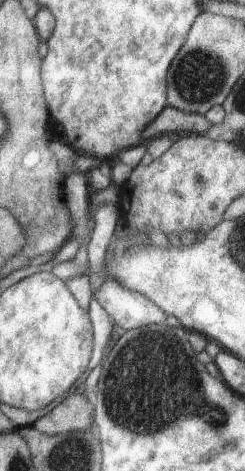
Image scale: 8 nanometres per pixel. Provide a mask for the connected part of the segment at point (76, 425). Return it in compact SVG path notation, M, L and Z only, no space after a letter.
M70 394L32 426L47 435L88 432L95 428L95 406L84 394Z

